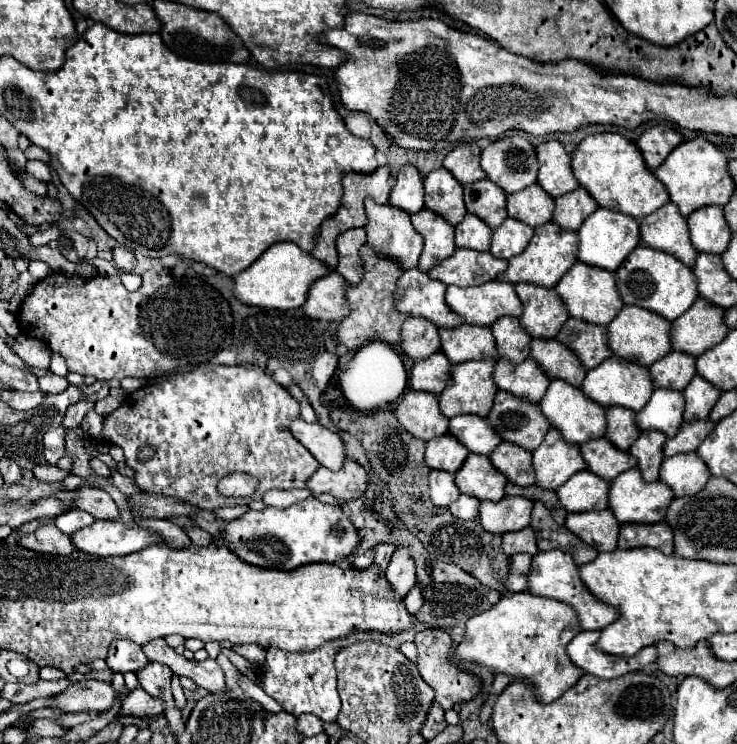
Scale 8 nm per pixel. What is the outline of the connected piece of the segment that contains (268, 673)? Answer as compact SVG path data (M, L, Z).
M327 641L319 649L309 653L289 653L277 647L267 647L265 663L259 667L261 689L279 701L283 709L291 715L311 713L323 719L325 723L335 723L337 713L341 709L339 693L337 693L337 667L335 655L339 651L337 641Z

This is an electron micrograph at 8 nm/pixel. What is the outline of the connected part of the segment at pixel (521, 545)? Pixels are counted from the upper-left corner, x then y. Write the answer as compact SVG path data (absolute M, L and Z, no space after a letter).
M527 527L523 531L515 531L515 533L505 533L503 535L503 543L501 549L507 557L515 555L515 553L529 553L529 555L537 555L537 545L535 545L535 533Z

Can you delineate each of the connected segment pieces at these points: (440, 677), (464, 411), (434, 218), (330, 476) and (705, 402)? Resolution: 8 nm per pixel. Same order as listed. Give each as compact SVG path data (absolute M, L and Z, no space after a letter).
M425 629L415 635L415 647L417 647L417 671L421 673L423 681L435 691L435 701L443 711L449 711L455 703L463 703L473 699L479 693L481 681L473 675L467 675L459 671L451 661L449 661L449 651L451 651L451 637L443 629Z
M479 359L453 365L449 385L439 395L441 413L445 417L487 417L497 393L497 387L493 383L493 367L495 359Z
M421 209L419 213L415 213L411 217L411 223L425 241L419 267L423 269L423 273L429 273L429 269L445 261L455 251L453 227L429 209Z
M345 461L345 465L339 471L319 467L307 481L307 489L313 495L329 493L341 501L357 499L367 489L367 473L355 461Z
M695 375L691 379L691 383L685 387L683 395L685 395L683 419L685 421L697 421L697 419L709 417L709 411L717 403L721 391L717 387L713 387L711 383L707 383L703 377Z

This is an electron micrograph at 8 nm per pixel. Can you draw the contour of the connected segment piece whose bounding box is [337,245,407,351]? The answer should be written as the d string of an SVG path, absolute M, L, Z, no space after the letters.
M369 245L361 247L363 259L363 279L347 289L347 301L351 305L351 313L341 319L337 325L337 339L349 351L361 349L369 341L383 341L389 345L397 345L401 341L401 325L407 319L405 313L397 313L393 309L393 289L403 273L395 261L385 261L385 257L377 257Z

